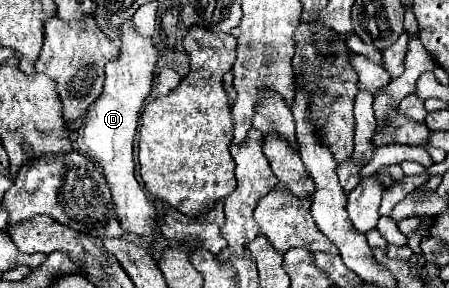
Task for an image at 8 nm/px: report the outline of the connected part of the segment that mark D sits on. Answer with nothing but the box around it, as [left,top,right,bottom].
[78,21,160,247]

